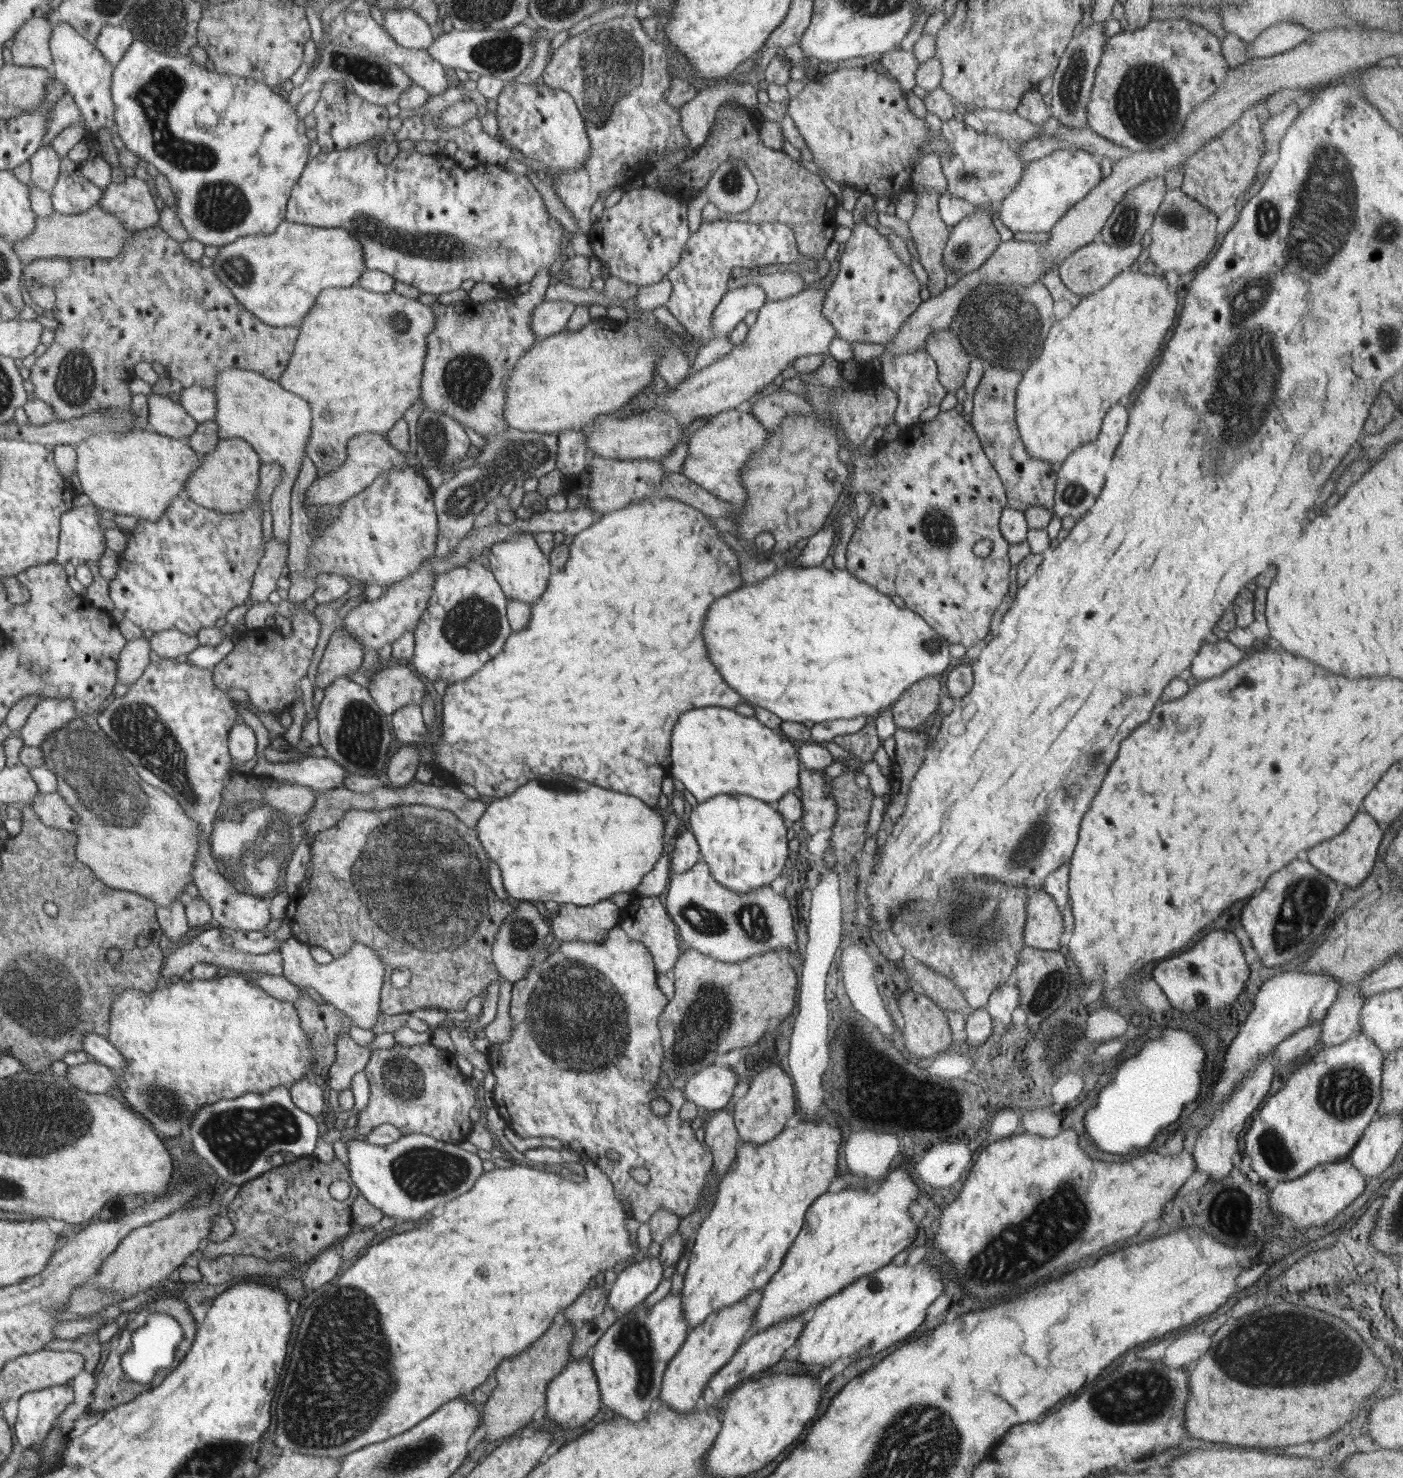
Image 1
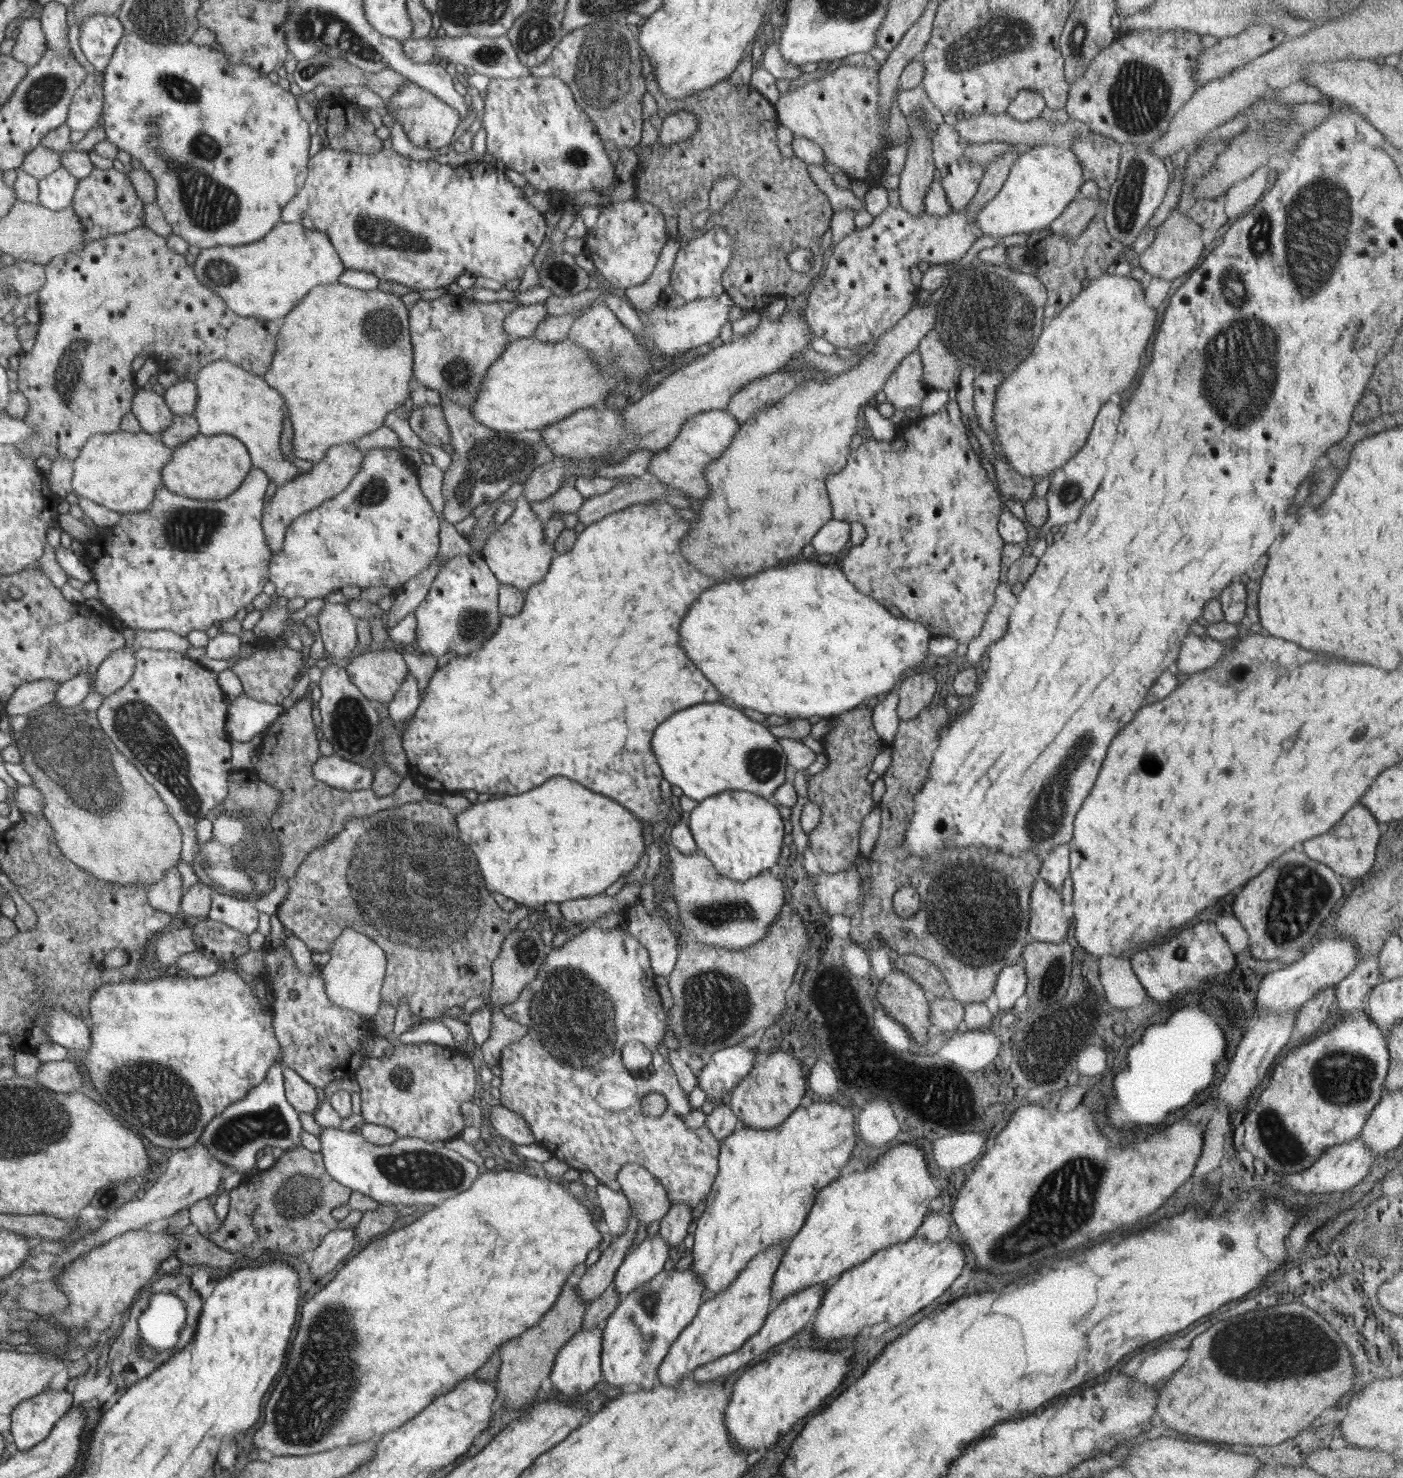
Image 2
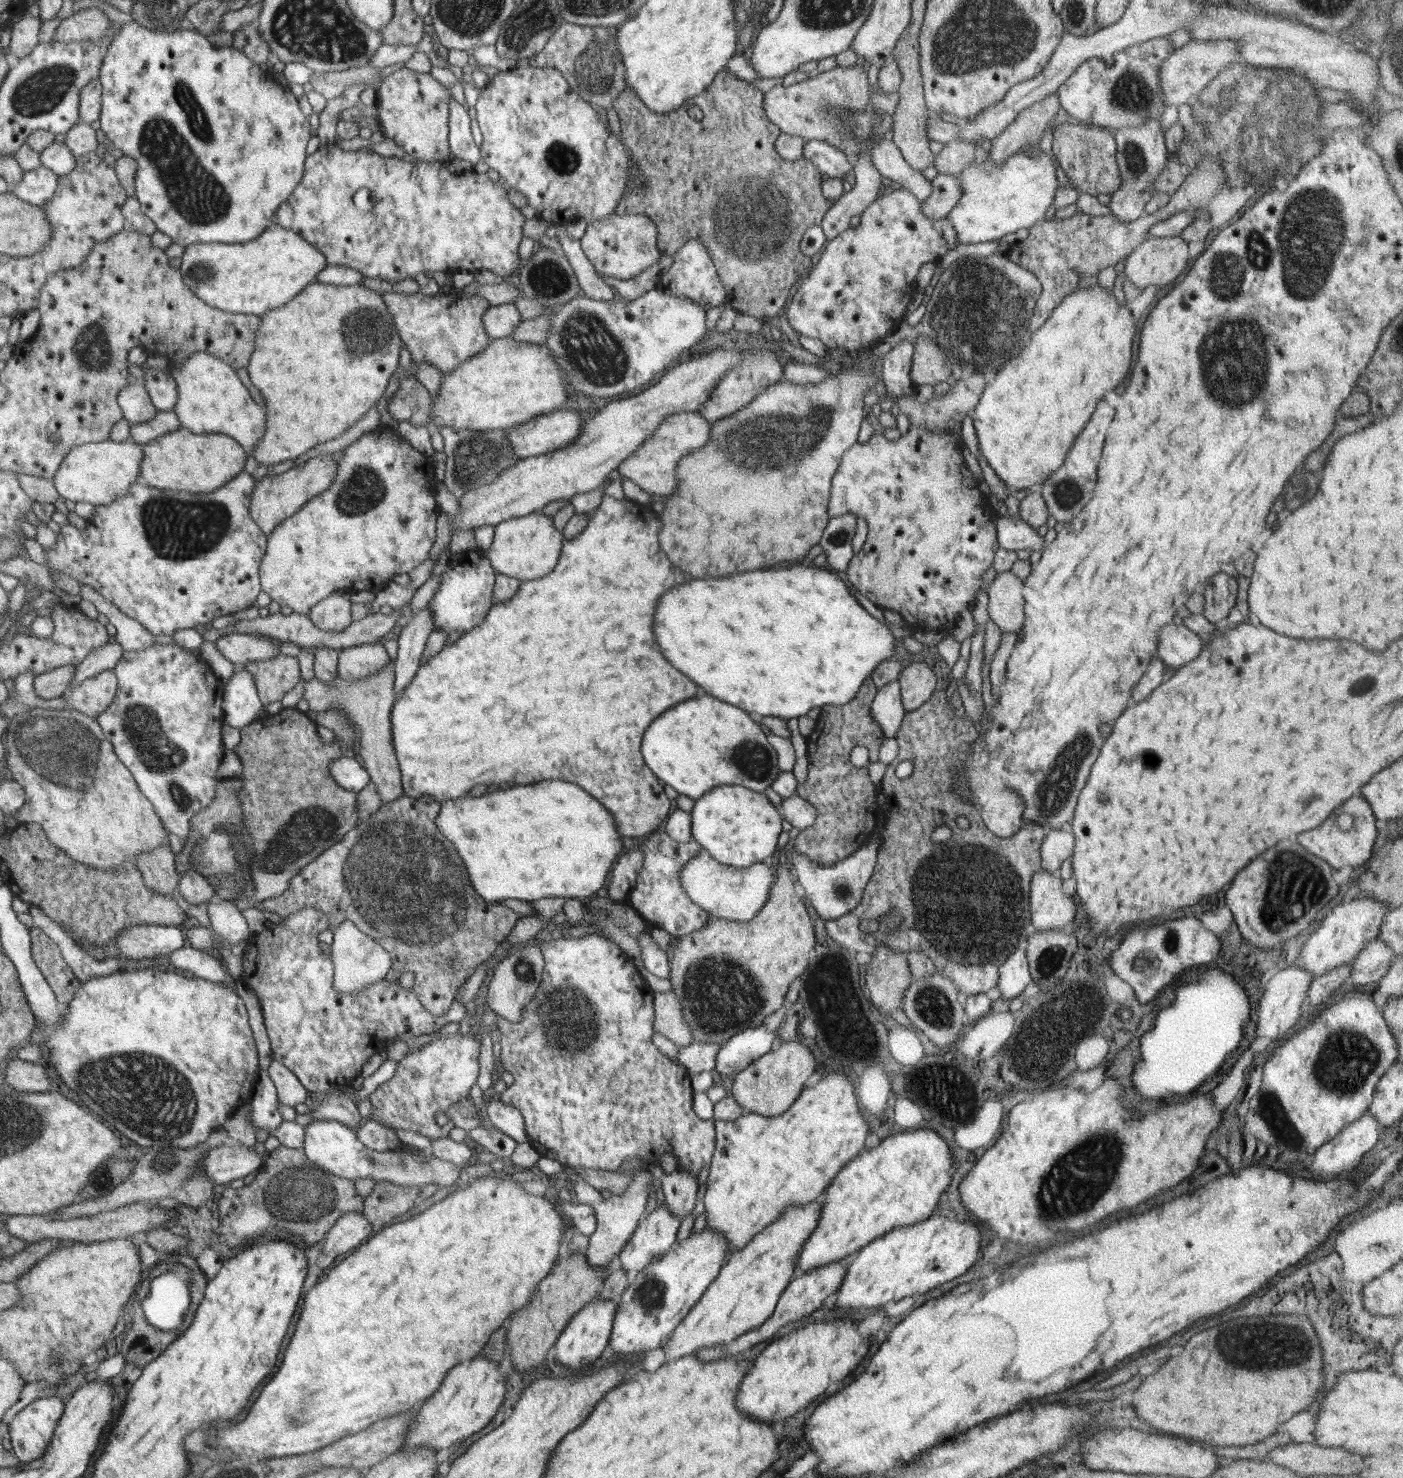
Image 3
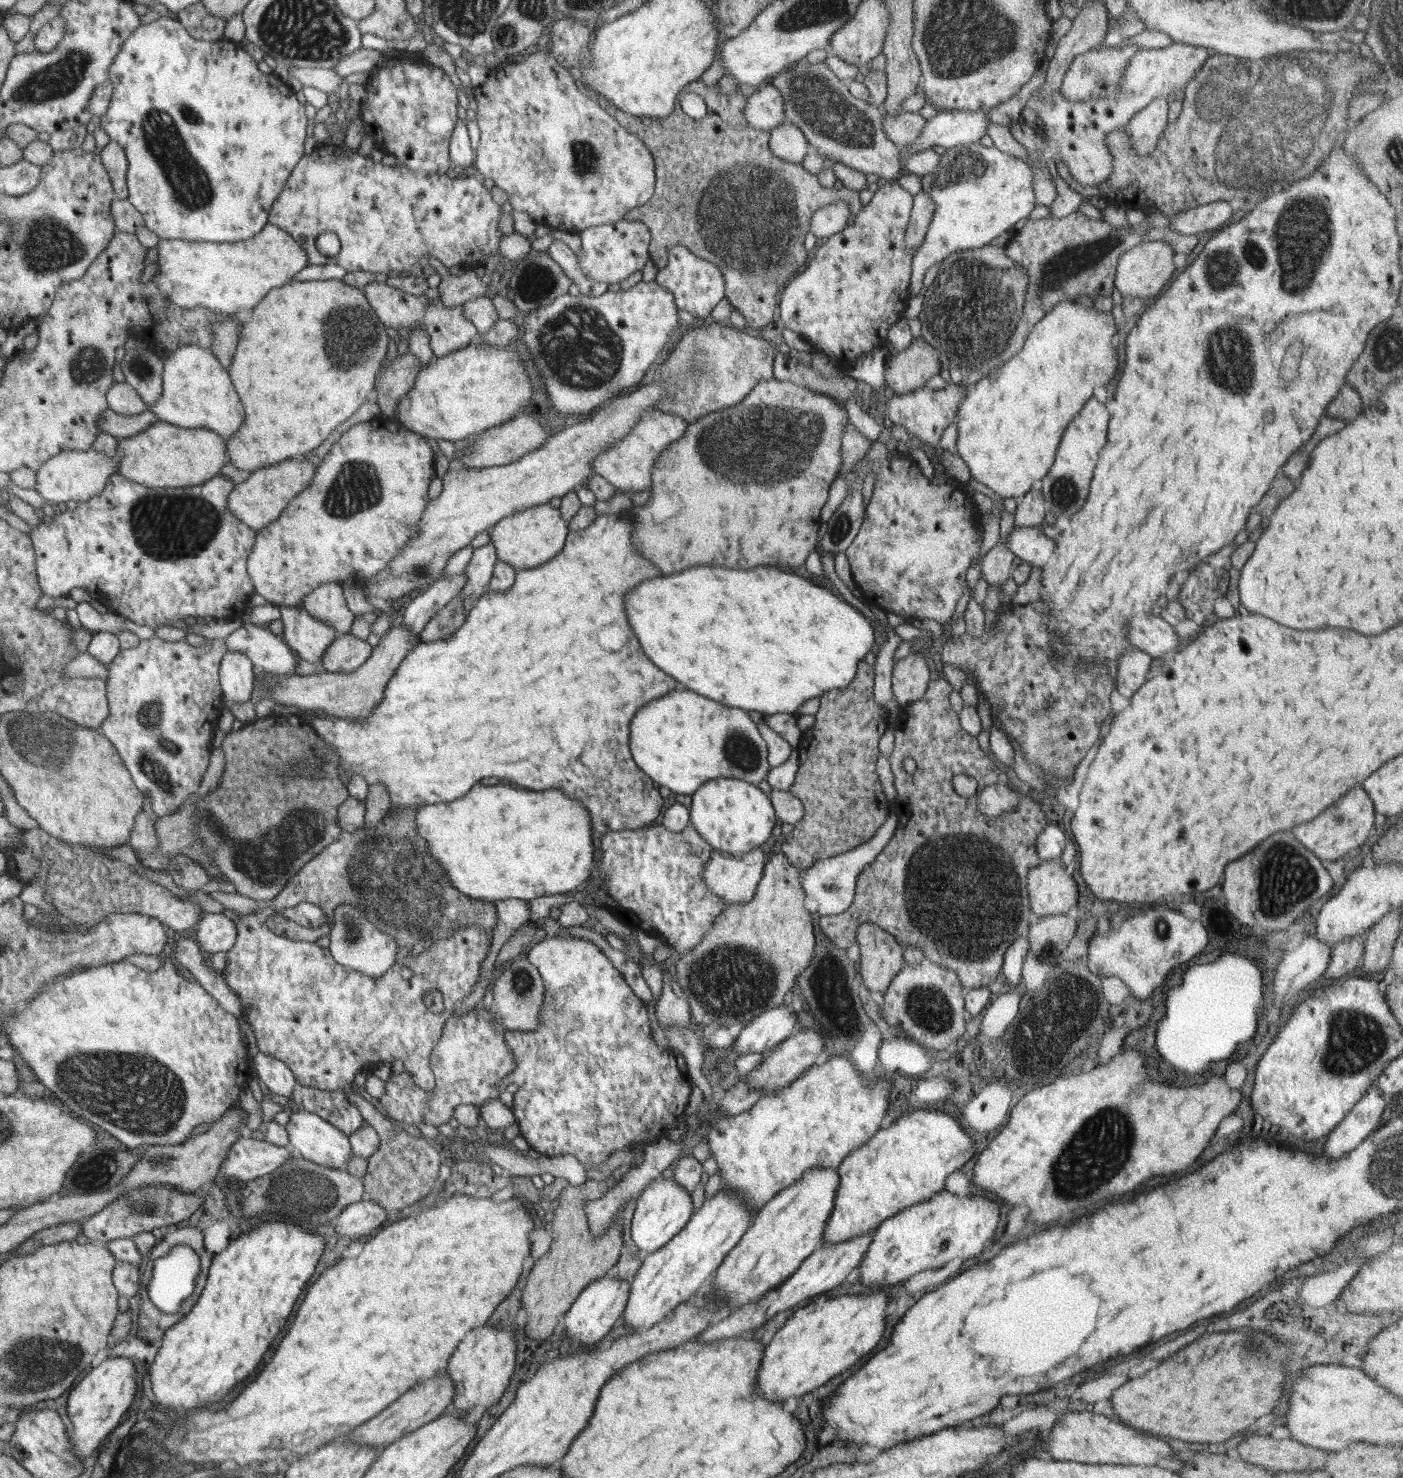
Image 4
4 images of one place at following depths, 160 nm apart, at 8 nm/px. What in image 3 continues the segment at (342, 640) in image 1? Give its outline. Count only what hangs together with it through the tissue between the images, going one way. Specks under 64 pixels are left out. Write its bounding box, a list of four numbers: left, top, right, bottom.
[310,590,353,632]

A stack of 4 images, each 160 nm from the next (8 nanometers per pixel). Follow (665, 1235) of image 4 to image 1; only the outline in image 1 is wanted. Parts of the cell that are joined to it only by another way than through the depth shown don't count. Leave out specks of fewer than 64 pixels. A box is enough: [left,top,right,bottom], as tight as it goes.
[607,1257,663,1314]

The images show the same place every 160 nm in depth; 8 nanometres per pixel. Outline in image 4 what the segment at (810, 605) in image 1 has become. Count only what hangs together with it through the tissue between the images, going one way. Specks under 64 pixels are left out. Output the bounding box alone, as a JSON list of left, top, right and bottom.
[626,566,876,715]

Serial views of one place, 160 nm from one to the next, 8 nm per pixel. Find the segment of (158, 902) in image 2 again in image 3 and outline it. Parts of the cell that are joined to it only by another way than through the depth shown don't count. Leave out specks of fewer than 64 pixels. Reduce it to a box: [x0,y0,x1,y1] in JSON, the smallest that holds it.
[134,844,180,895]

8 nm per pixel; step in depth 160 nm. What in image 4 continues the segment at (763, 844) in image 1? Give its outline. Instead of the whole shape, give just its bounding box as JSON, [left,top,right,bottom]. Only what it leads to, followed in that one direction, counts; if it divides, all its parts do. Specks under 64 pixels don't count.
[691,778,777,857]

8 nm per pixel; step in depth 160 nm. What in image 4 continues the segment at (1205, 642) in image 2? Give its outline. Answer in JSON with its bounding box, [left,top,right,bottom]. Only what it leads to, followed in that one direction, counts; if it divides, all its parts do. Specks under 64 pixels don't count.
[1127,613,1182,658]

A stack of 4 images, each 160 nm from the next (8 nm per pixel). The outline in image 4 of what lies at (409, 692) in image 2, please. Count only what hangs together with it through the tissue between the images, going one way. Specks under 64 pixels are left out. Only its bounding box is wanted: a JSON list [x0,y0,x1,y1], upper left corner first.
[403,574,466,634]

